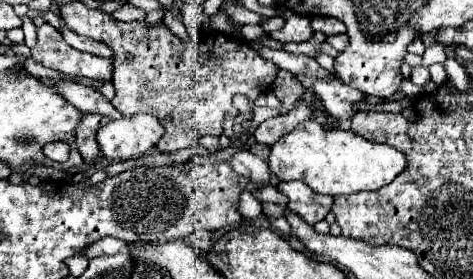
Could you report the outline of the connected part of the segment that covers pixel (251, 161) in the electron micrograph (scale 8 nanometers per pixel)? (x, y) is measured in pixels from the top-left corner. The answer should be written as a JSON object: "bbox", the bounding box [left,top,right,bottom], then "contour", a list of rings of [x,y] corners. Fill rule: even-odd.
{"bbox":[231,150,271,186],"contour":[[[239,150],[231,158],[231,168],[241,174],[251,178],[257,186],[267,186],[271,184],[271,170],[267,160],[253,156],[249,150]]]}

